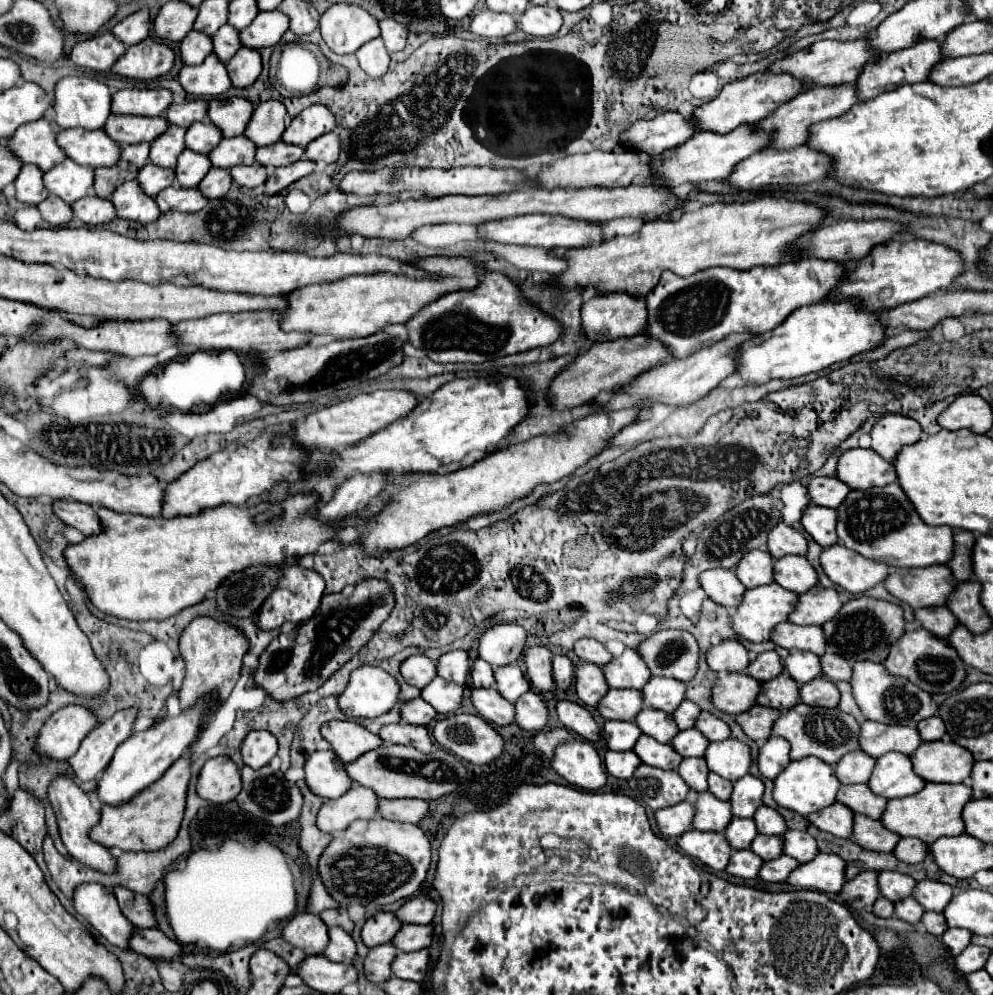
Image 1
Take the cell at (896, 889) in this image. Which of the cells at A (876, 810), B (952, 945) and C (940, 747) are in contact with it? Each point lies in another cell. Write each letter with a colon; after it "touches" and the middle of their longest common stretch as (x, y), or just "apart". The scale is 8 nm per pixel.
A: apart
B: apart
C: apart

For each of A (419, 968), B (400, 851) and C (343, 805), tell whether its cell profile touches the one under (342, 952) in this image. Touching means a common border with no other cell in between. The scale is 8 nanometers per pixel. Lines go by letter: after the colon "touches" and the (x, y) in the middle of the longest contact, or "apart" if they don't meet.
A: apart
B: apart
C: apart

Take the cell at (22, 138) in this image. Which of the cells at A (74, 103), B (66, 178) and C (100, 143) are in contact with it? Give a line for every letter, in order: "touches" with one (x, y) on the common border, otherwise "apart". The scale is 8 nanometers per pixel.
A: touches (54, 123)
B: touches (55, 165)
C: touches (59, 145)

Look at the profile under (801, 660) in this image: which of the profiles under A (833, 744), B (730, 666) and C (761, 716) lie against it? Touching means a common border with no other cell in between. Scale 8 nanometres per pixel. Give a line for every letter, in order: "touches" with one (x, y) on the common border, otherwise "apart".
A: apart
B: apart
C: apart

